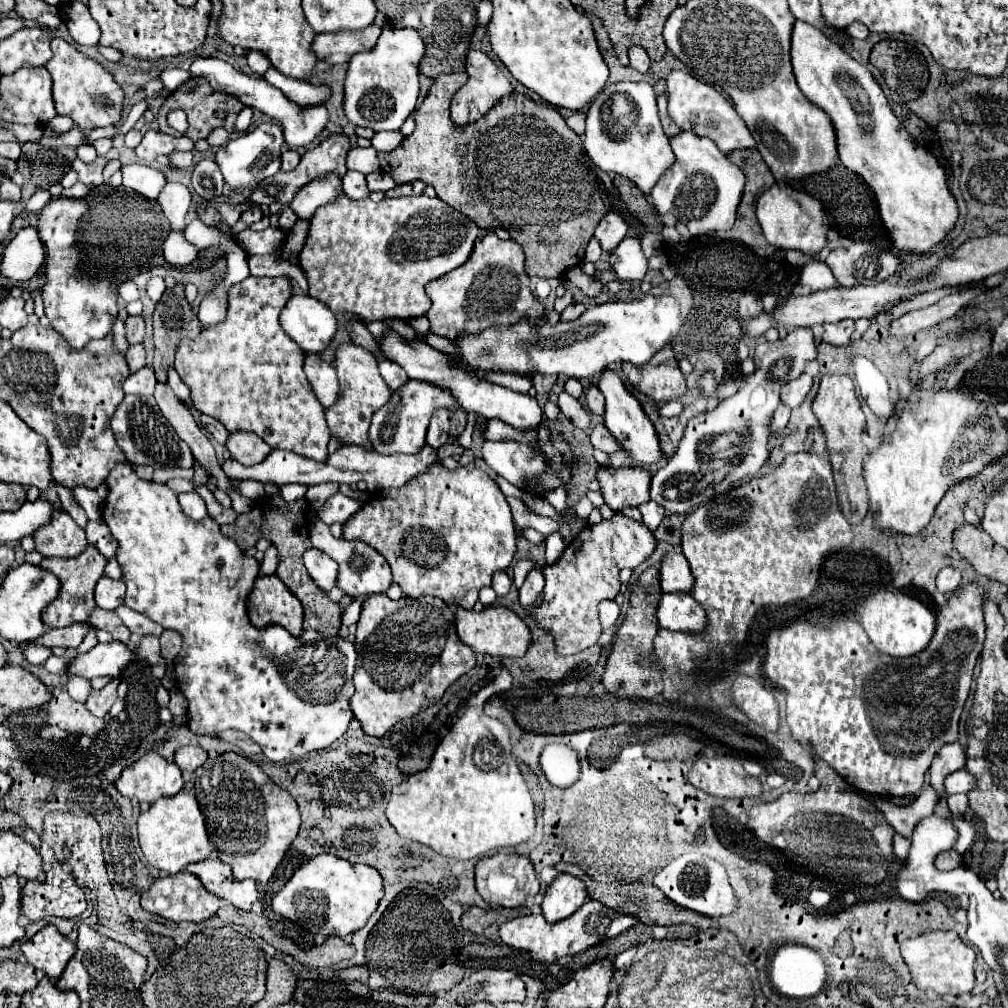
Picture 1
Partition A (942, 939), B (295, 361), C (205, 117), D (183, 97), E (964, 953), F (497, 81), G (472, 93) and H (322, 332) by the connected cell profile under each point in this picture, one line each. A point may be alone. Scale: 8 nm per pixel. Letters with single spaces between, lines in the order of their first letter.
A E
B
C D
F G
H

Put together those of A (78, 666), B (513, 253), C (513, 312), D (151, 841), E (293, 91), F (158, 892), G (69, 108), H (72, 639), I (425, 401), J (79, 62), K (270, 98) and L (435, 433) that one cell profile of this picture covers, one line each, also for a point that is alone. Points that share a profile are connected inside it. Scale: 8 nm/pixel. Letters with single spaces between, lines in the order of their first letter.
A
B C
D
E
F
G J
H
I
K
L

